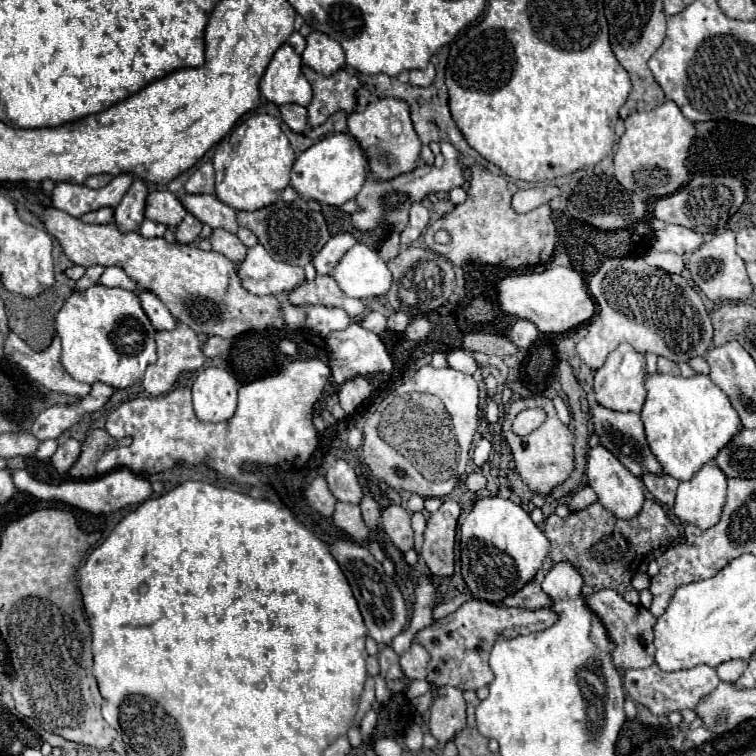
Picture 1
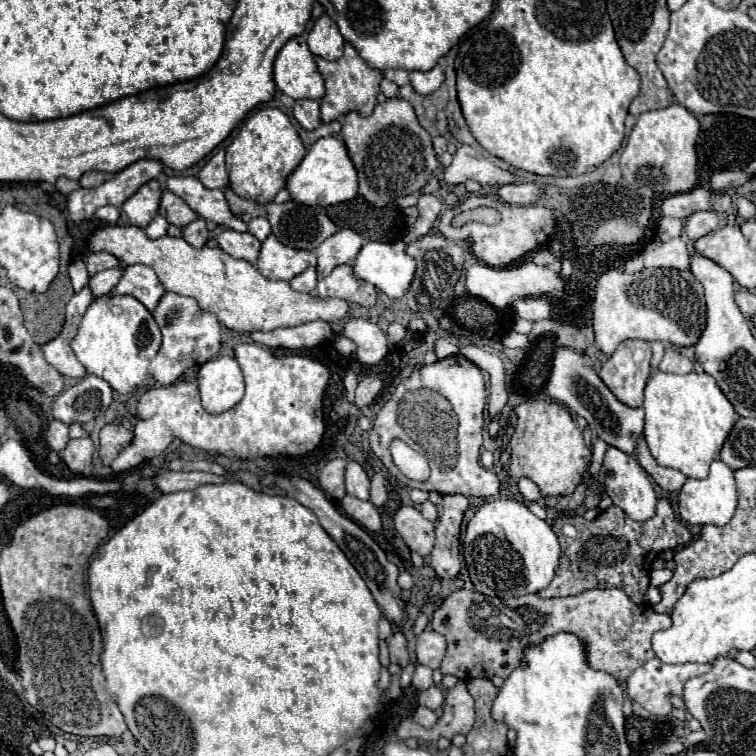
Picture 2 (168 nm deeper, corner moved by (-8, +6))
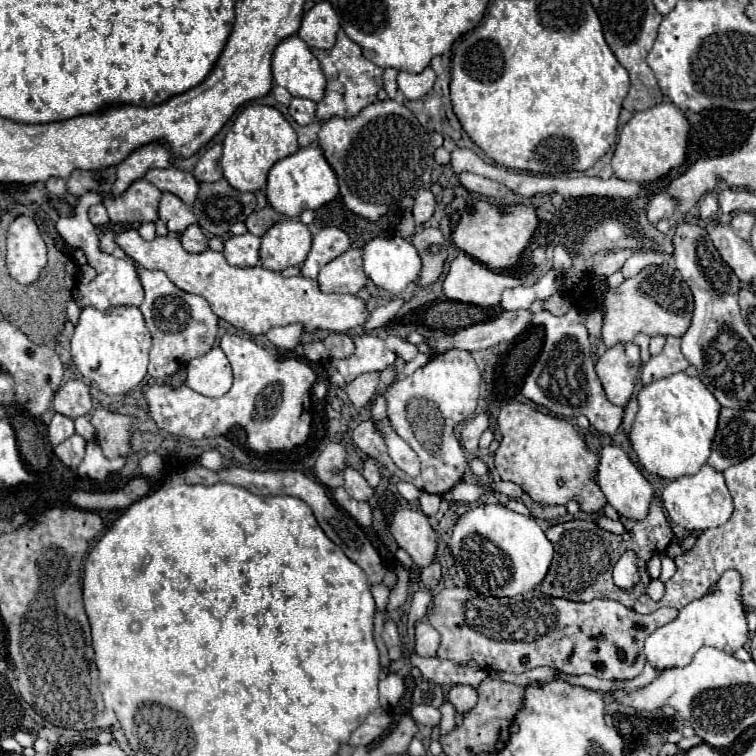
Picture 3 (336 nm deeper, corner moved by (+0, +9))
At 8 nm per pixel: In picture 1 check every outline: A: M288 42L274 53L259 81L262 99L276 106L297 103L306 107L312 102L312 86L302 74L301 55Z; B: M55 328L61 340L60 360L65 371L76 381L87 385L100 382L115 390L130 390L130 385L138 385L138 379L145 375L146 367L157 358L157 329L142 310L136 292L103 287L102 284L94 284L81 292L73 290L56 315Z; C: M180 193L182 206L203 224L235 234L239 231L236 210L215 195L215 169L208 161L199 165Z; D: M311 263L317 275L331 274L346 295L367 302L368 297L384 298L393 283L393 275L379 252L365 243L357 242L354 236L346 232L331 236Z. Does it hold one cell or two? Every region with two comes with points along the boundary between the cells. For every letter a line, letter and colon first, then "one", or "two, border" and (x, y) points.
A: one
B: one
C: two, border (182, 192), (198, 193), (214, 194)
D: two, border (356, 241), (338, 260), (331, 274)

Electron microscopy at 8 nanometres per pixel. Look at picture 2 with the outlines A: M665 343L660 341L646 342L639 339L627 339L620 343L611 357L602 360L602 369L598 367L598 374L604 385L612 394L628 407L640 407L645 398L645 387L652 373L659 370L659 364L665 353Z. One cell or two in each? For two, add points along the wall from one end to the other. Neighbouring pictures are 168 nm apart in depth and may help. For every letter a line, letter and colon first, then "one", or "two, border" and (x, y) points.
A: two, border (650, 343), (652, 353), (650, 369), (652, 372)

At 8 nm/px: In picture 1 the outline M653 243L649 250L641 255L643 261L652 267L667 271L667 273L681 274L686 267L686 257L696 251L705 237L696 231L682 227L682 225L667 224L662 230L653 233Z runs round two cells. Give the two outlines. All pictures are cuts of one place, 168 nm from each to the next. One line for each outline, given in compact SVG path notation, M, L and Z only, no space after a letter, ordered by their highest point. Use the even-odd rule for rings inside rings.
M667 224L662 230L653 233L652 247L659 251L673 251L683 257L696 251L705 237L682 225Z
M650 247L641 257L645 263L667 271L667 273L681 274L686 267L686 257L675 254L673 251L659 251Z

